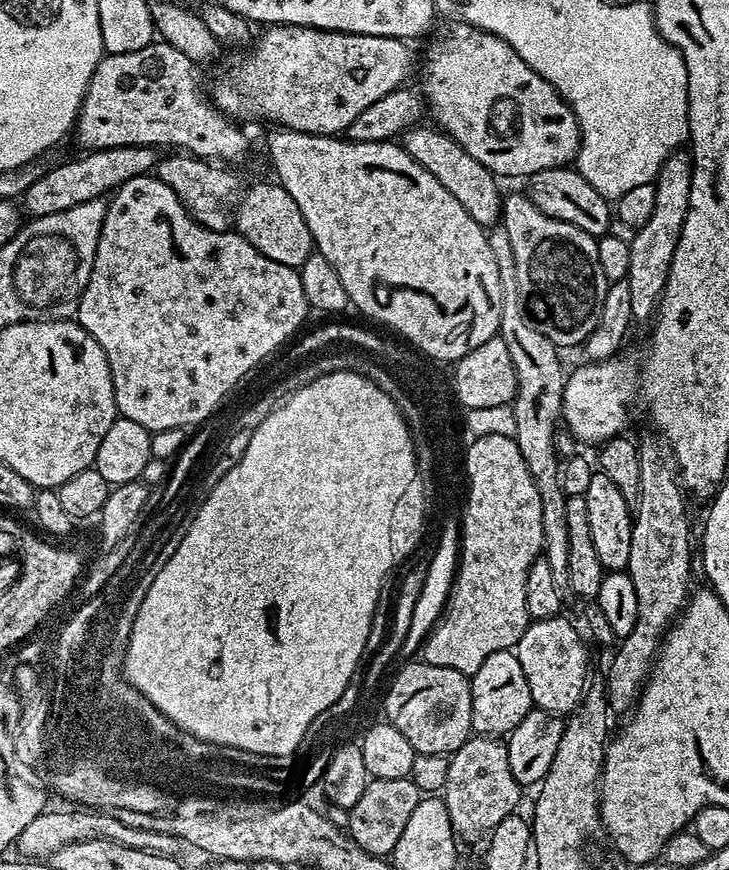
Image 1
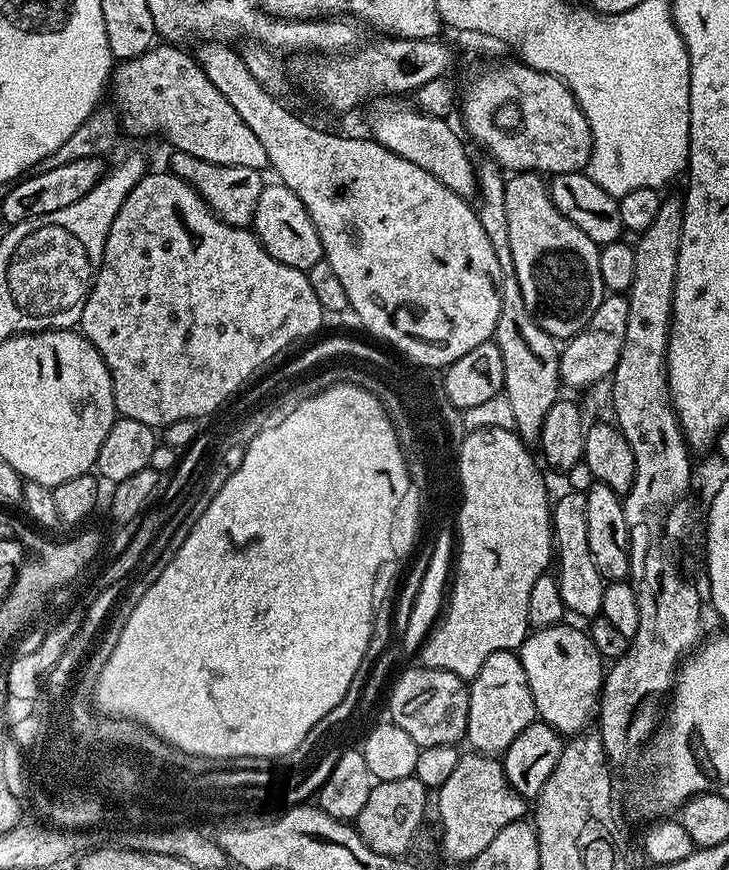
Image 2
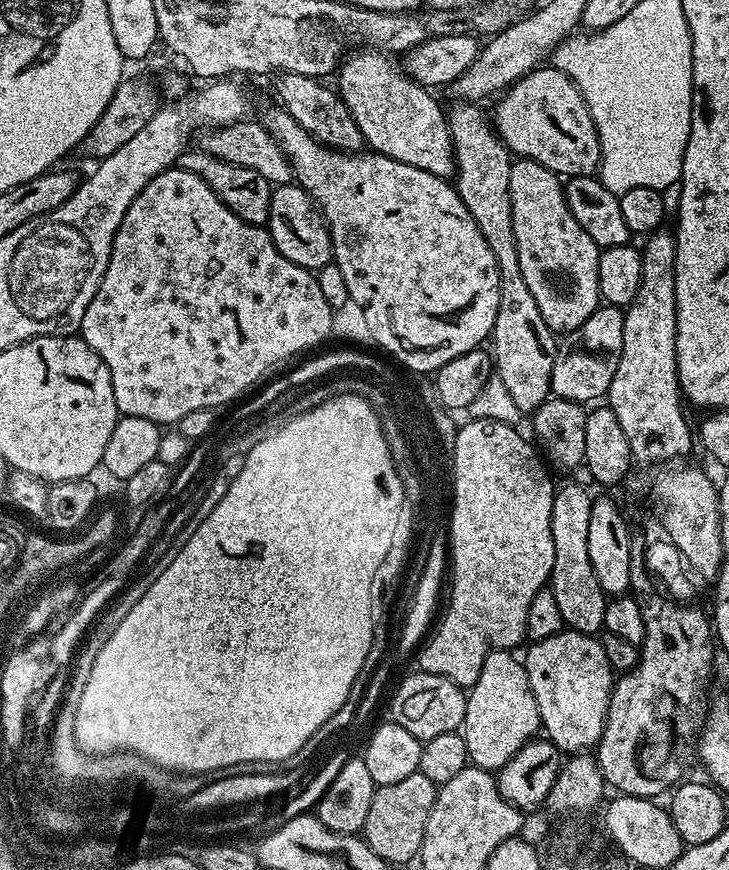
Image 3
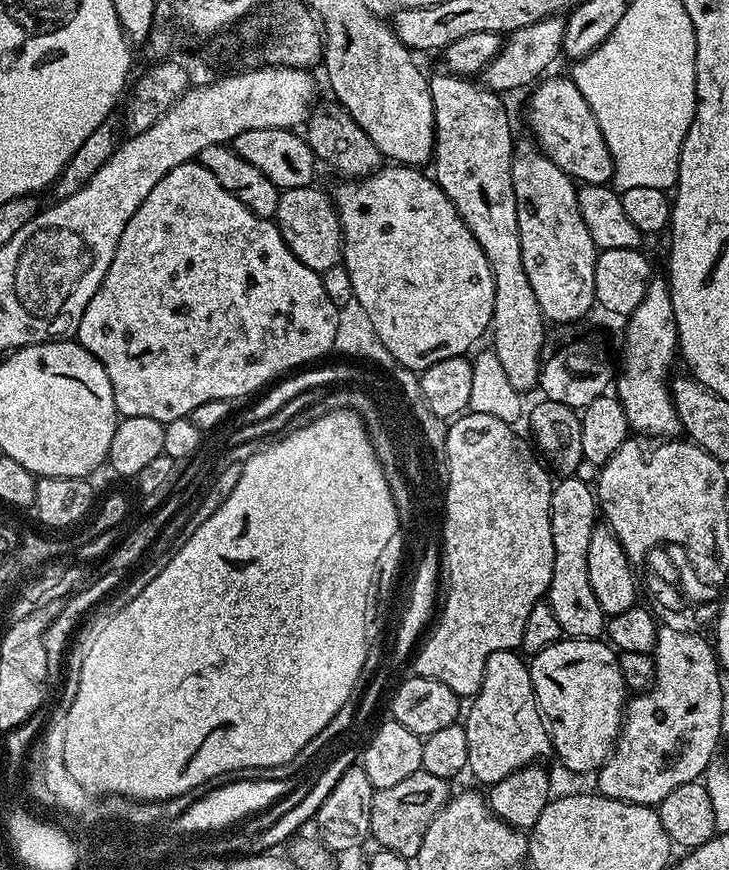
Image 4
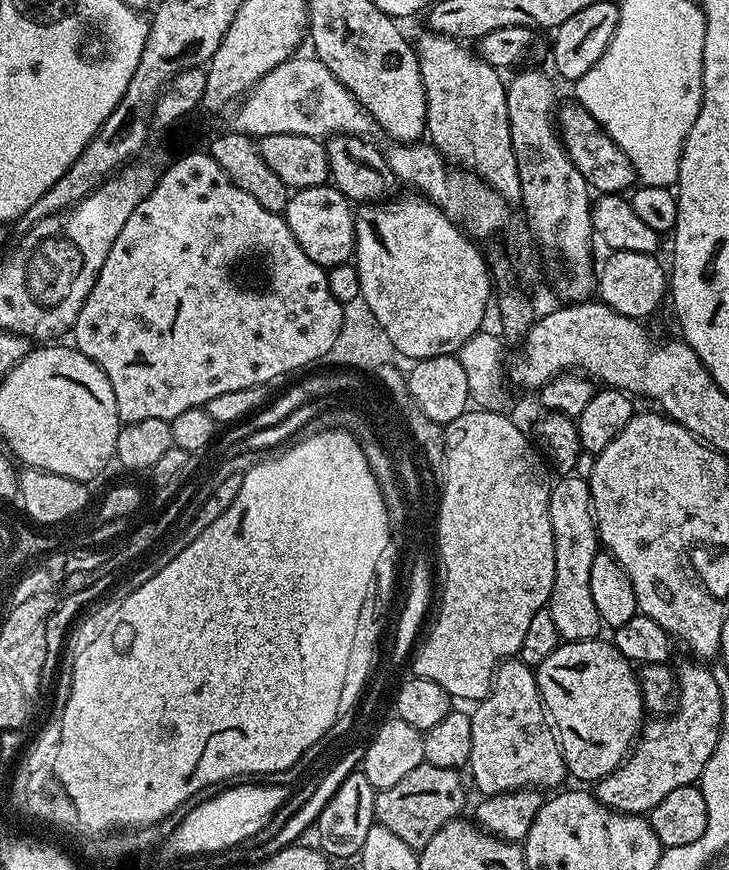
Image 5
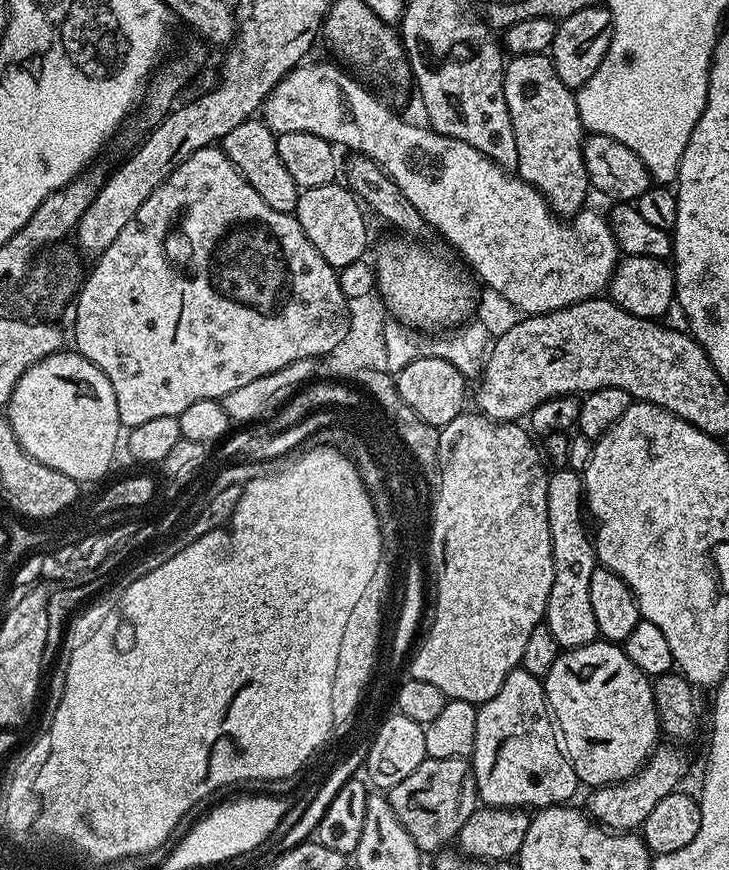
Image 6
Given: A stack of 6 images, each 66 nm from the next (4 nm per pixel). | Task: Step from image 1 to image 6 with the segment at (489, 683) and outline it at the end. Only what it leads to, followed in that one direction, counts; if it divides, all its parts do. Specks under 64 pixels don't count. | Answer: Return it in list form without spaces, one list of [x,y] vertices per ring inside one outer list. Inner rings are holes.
[[[522,667],[515,668],[510,674],[506,674],[502,690],[498,690],[498,694],[494,694],[494,698],[490,698],[485,704],[479,705],[476,713],[478,731],[474,734],[474,750],[470,763],[481,805],[513,810],[539,810],[571,801],[571,796],[575,794],[576,788],[578,789],[576,772],[572,769],[572,761],[562,751],[558,729],[550,715],[541,677],[526,674]]]

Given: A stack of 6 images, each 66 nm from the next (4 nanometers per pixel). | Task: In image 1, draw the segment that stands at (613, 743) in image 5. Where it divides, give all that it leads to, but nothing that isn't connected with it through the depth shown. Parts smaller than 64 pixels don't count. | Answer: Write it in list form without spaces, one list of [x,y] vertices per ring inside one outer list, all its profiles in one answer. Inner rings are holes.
[[[561,614],[554,618],[531,621],[522,638],[518,638],[514,649],[518,663],[526,674],[526,682],[530,682],[533,705],[557,714],[573,712],[580,705],[580,699],[584,697],[585,687],[590,680],[585,637],[581,629],[576,629],[566,616]]]

